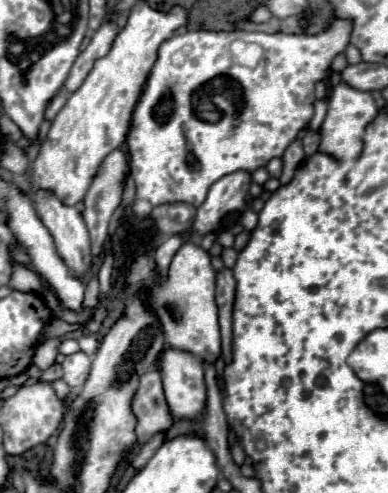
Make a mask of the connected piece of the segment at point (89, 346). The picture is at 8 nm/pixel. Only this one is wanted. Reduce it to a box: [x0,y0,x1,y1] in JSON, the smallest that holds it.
[78,334,98,356]

